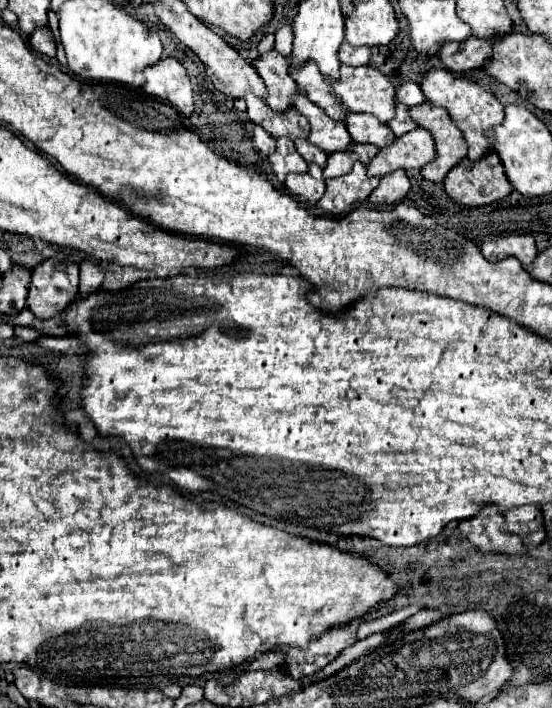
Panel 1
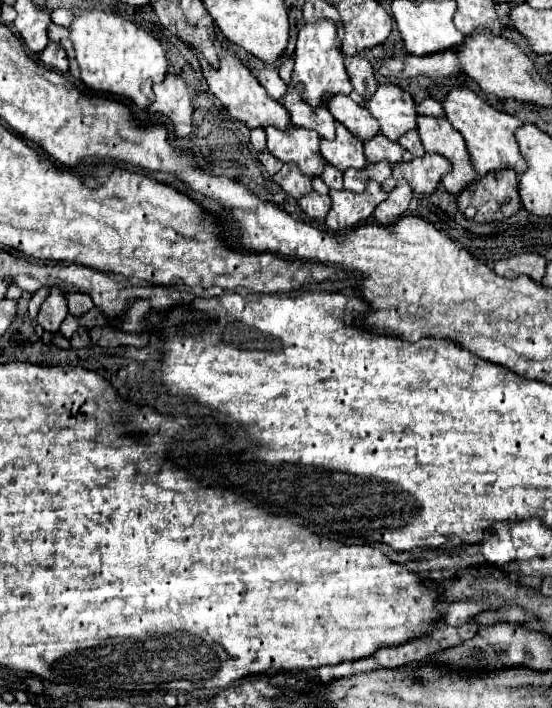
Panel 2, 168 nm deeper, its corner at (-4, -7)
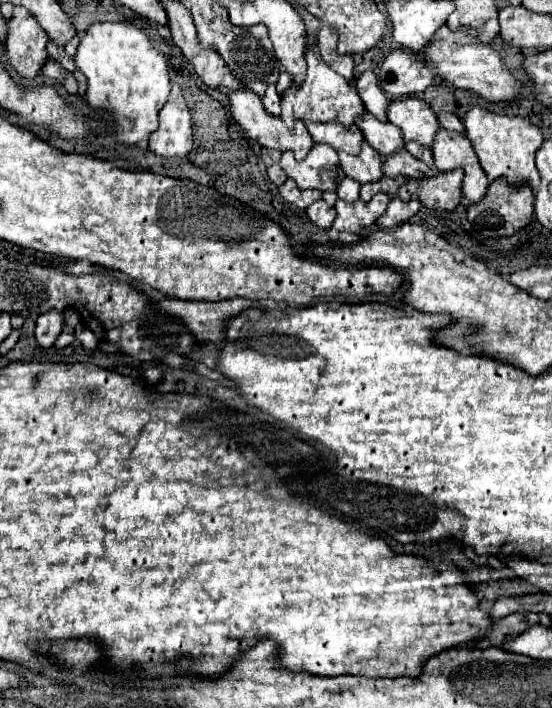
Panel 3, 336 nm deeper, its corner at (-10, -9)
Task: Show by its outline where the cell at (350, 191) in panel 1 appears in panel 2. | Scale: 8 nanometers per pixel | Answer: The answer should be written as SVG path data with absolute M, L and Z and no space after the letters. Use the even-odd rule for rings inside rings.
M378 182L366 184L362 194L354 194L350 190L330 190L332 208L326 216L326 226L334 232L344 228L354 228L358 222L364 222L372 216L374 208L388 198L388 194L380 188Z

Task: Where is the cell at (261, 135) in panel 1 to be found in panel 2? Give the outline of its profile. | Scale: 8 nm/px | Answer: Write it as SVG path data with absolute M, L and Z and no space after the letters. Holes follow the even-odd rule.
M264 150L264 152L260 154L260 162L264 164L264 168L268 170L268 174L270 174L270 176L274 176L274 174L282 168L282 162L280 162L280 160L276 160L268 150Z

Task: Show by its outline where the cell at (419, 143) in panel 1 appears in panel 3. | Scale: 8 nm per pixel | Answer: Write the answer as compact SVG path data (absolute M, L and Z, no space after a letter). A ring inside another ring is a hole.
M462 170L438 172L428 178L410 178L408 184L400 186L398 198L410 200L416 196L426 208L454 210L462 198Z

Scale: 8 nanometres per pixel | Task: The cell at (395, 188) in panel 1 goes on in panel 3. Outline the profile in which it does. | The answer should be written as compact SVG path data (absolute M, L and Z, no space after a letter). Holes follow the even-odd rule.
M392 198L386 212L378 218L378 224L382 228L394 228L400 226L402 222L410 220L420 208L420 202L416 202L416 198L412 198L410 202L402 202L400 198Z

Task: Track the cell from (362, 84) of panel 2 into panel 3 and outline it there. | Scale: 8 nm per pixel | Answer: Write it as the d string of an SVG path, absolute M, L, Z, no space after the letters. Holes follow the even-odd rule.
M362 72L356 80L356 90L364 102L366 112L370 112L372 116L376 116L378 120L386 122L386 108L388 108L388 94L382 90L378 78L374 72Z

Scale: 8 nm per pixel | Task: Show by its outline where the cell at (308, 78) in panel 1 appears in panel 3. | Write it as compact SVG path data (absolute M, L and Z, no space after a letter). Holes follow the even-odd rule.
M364 112L360 118L356 118L356 126L360 126L366 142L374 150L378 150L382 156L404 148L400 128L392 126L390 122L380 122L380 120L372 118L372 114Z

